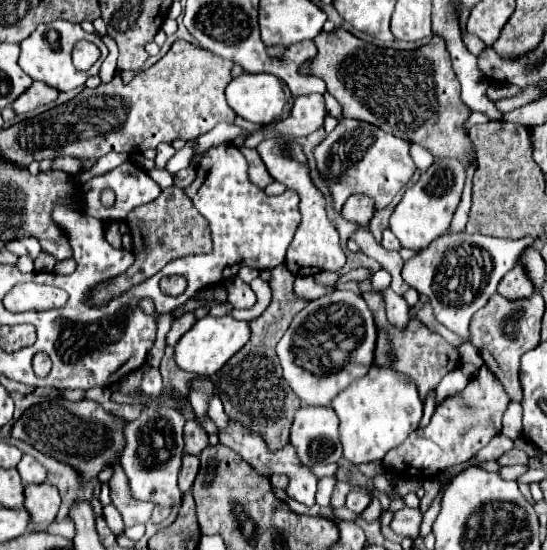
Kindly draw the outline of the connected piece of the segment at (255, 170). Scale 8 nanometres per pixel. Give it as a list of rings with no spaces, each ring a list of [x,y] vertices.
[[[242,147],[240,151],[242,151],[242,155],[246,157],[246,161],[248,161],[248,165],[250,165],[250,167],[248,167],[248,179],[250,179],[254,185],[258,185],[260,189],[264,189],[266,185],[270,185],[274,179],[270,177],[268,169],[264,167],[264,163],[262,163],[258,151],[256,151],[256,149],[248,149],[248,147]]]

